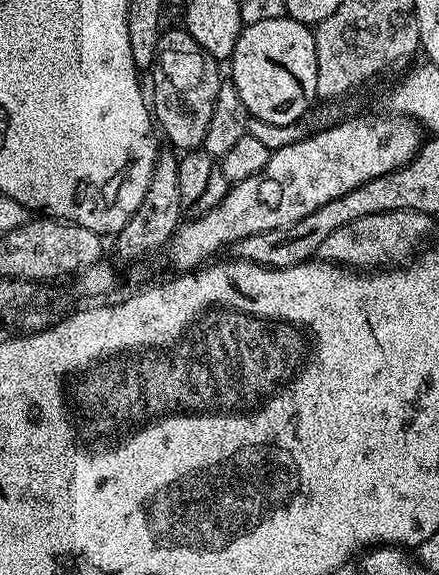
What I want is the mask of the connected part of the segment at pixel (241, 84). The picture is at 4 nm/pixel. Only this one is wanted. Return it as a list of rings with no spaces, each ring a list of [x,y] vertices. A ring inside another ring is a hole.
[[[286,16],[277,20],[261,20],[252,26],[244,26],[239,33],[237,48],[229,59],[231,74],[229,80],[237,88],[241,100],[245,100],[248,115],[275,125],[293,125],[316,101],[317,52],[312,27]]]

